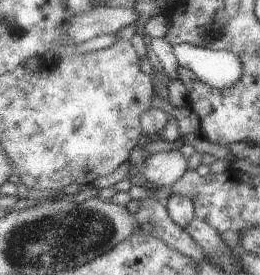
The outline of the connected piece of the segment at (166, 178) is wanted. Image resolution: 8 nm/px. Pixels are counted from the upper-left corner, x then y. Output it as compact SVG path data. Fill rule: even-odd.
M180 149L161 153L152 152L143 164L141 172L159 189L170 190L171 186L188 172L190 161L187 158Z

